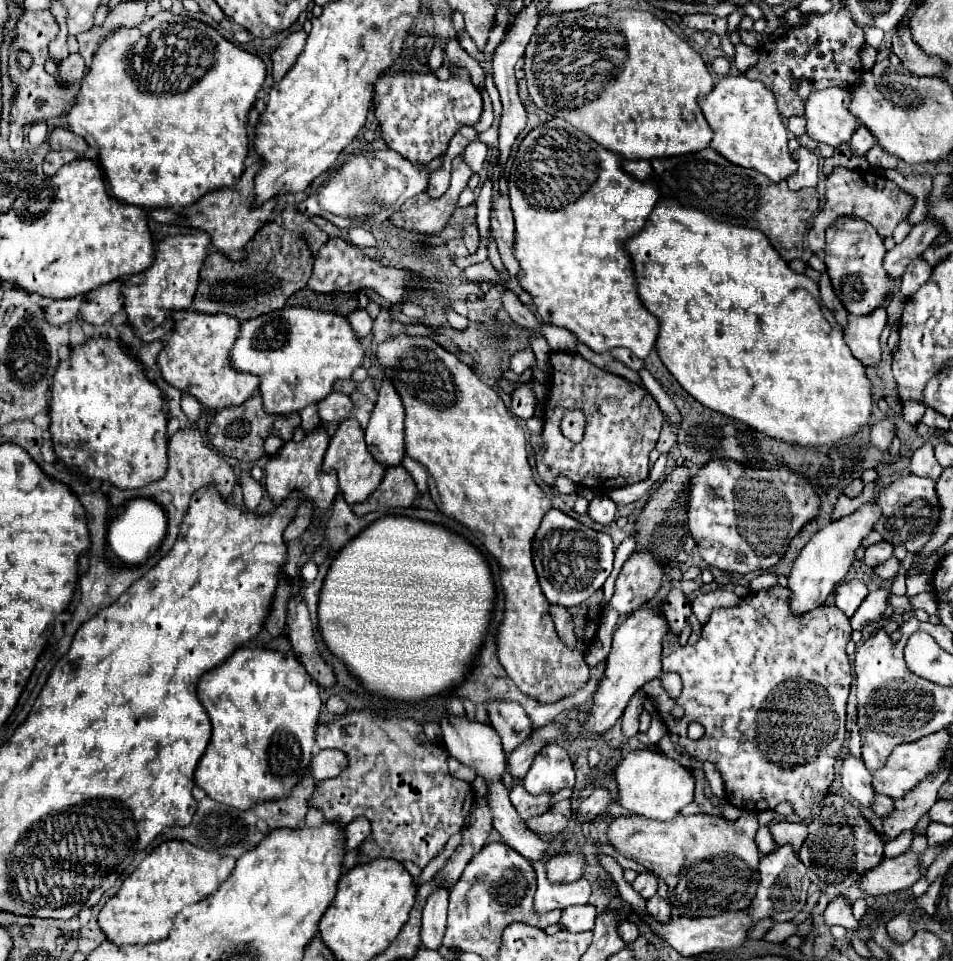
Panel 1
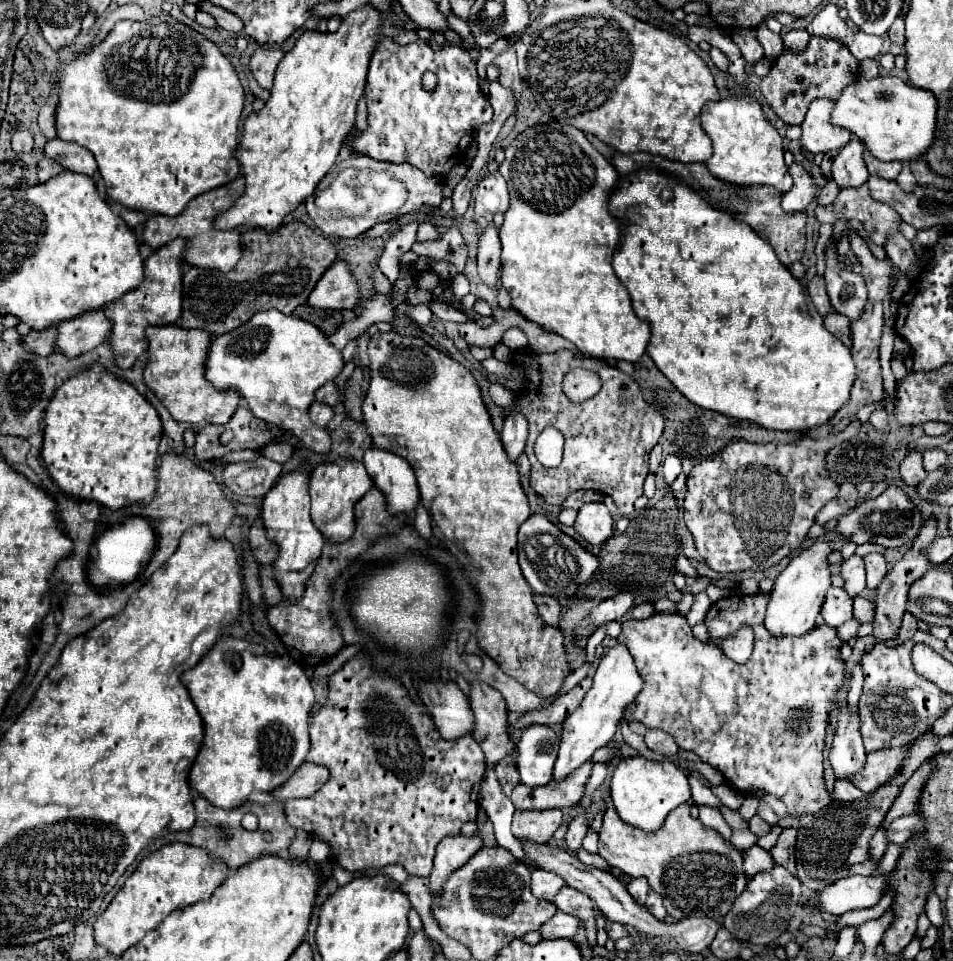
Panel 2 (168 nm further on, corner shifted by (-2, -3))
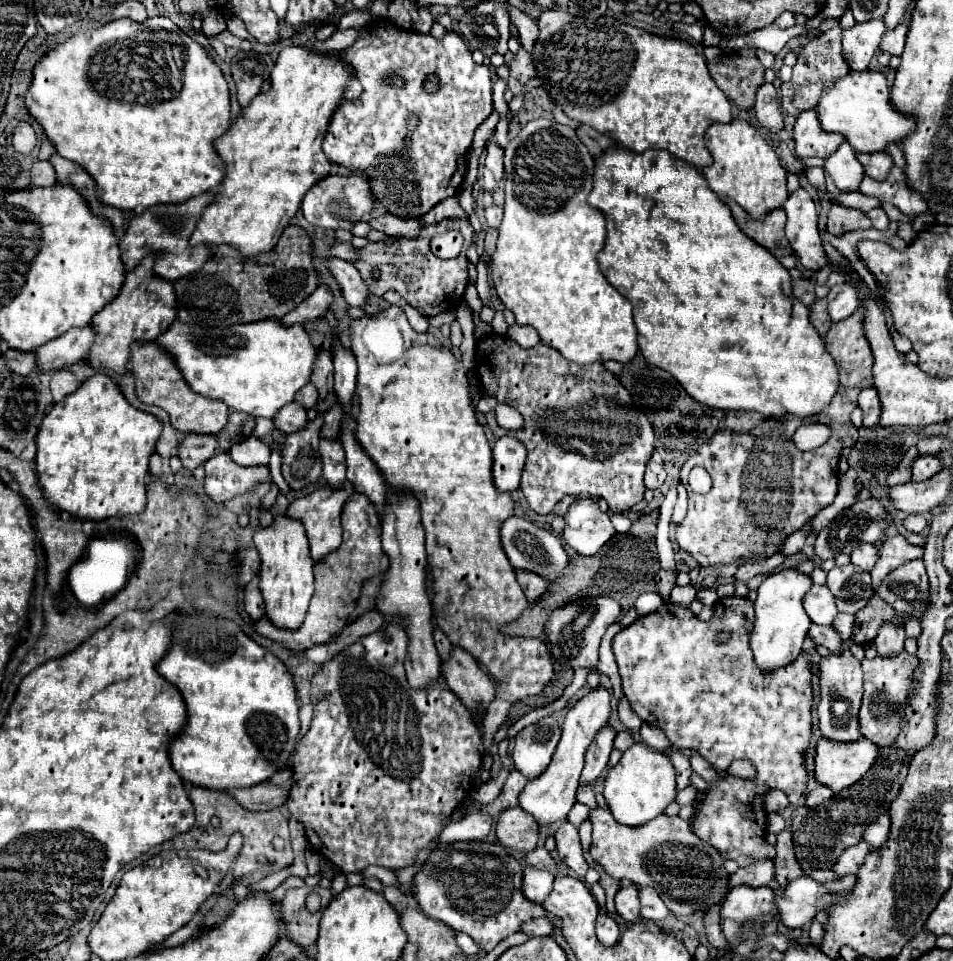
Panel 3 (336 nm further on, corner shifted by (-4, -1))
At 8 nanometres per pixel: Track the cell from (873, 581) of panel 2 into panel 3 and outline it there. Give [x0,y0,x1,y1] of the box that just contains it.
[851,544,877,572]

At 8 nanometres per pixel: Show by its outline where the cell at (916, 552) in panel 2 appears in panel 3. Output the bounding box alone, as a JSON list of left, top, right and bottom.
[873,626,905,656]

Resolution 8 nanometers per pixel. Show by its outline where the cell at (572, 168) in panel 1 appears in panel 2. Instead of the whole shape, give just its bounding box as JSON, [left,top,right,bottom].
[499,122,651,362]

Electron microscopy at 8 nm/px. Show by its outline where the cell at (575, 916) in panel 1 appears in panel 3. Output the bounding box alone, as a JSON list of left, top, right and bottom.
[521,918,553,936]

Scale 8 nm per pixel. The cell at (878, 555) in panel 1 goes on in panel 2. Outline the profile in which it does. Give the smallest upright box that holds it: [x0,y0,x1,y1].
[841,556,865,598]

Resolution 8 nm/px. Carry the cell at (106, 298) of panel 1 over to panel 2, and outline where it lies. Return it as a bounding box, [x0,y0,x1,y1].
[57,310,113,358]

